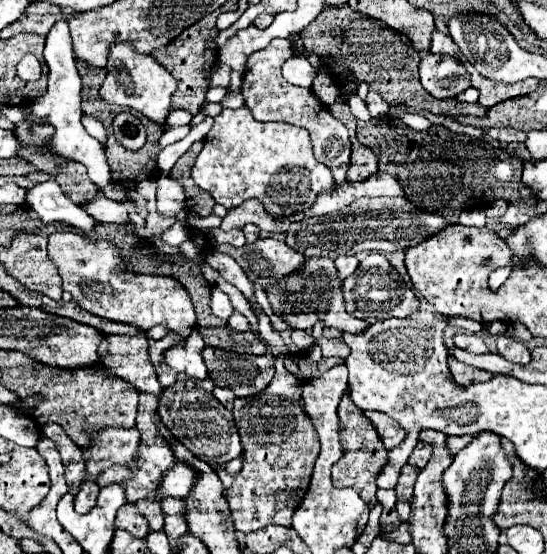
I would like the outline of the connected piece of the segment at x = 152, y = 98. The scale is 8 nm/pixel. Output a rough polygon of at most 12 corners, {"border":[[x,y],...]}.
{"border":[[110,47],[104,102],[166,125],[176,81],[152,55]]}

